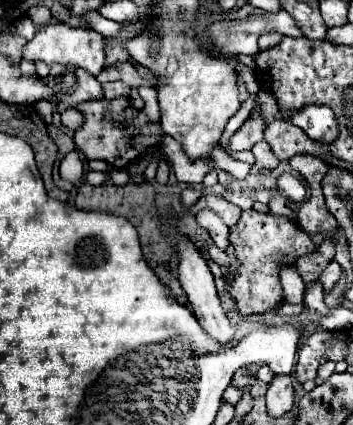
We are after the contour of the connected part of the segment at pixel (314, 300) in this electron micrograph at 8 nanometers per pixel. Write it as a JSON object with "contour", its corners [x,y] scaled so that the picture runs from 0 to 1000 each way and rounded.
{"contour":[[[875,664],[864,668],[864,692],[858,692],[858,715],[870,725],[898,729],[904,739],[921,739],[932,725],[915,711],[915,673],[904,673],[904,664]]]}

